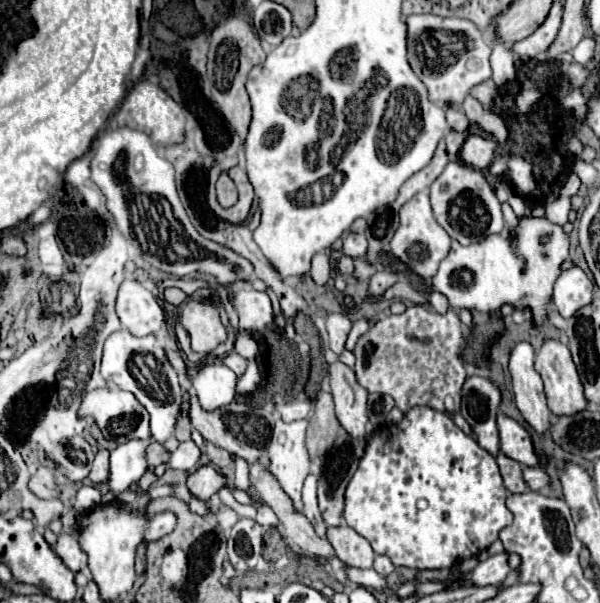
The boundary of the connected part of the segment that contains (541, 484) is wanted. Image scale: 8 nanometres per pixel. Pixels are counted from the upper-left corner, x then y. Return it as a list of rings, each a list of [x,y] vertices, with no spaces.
[[[525,468],[523,474],[525,474],[525,482],[535,492],[539,492],[539,490],[543,490],[543,488],[547,488],[551,484],[549,474],[543,468]]]

